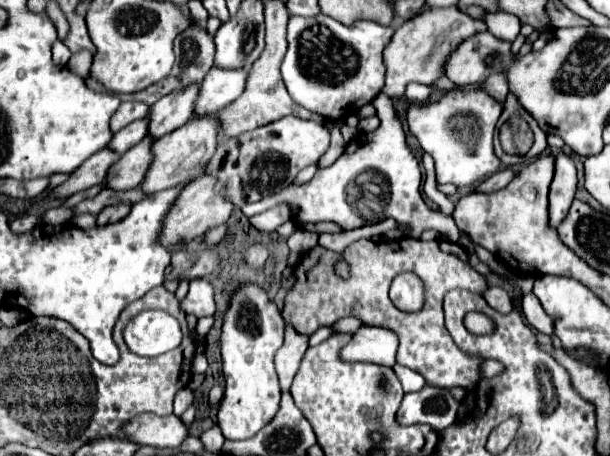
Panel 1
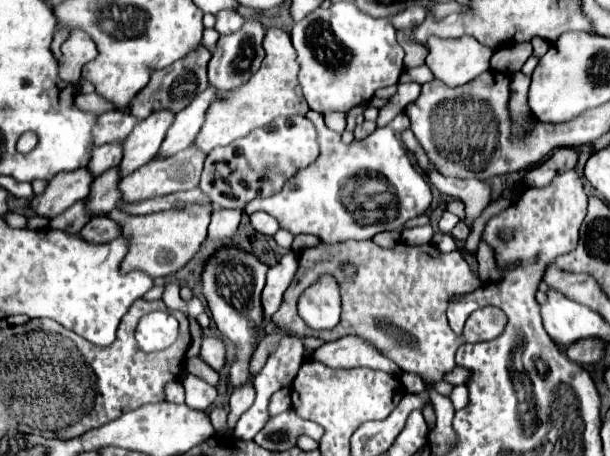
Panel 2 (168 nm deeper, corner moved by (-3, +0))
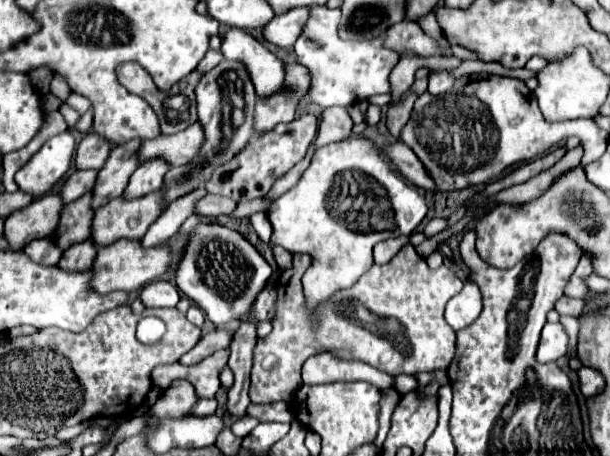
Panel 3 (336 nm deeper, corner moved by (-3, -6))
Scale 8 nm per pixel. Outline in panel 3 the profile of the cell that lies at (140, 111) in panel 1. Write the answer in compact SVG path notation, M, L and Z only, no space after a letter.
M89 131L79 147L75 165L77 169L101 169L111 153L111 141L105 141L97 131Z

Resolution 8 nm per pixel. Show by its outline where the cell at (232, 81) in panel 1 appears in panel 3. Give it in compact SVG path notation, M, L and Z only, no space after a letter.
M153 157L141 163L141 167L131 175L131 183L125 189L127 199L135 199L139 195L147 195L161 187L165 173L171 169L169 161L163 157Z

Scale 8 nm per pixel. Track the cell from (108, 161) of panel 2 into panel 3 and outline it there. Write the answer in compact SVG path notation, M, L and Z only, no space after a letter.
M83 169L83 171L71 173L71 177L61 187L63 201L71 203L71 201L79 199L81 195L85 195L87 191L91 191L95 179L97 179L97 169Z

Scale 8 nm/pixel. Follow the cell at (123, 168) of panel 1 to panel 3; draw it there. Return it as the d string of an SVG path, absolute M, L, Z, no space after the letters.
M85 193L81 199L69 203L69 207L65 205L59 227L55 231L55 239L61 249L67 249L73 243L91 237L91 221L95 215L91 201L93 201L93 193Z

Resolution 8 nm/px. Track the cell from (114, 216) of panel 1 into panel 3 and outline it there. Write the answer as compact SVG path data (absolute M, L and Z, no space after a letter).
M87 239L83 243L75 243L63 251L59 265L63 269L71 269L71 271L87 271L95 263L97 251L99 251L99 245L93 239Z

